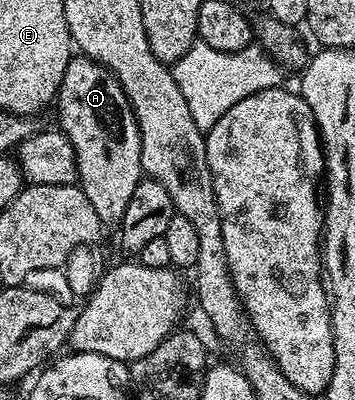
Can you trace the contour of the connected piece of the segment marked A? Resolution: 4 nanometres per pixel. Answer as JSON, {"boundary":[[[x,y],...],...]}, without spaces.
{"boundary":[[[74,54],[71,55],[70,61],[68,62],[68,70],[64,70],[62,85],[56,97],[56,108],[62,111],[58,116],[59,122],[62,123],[59,124],[60,131],[66,135],[68,142],[72,142],[72,146],[74,147],[76,166],[78,167],[77,183],[80,185],[82,193],[88,198],[88,202],[92,202],[92,210],[96,210],[96,214],[102,219],[103,225],[121,225],[124,210],[132,198],[132,190],[136,190],[136,186],[144,178],[144,173],[142,171],[142,135],[140,134],[140,126],[138,125],[136,114],[134,113],[134,107],[130,105],[130,100],[126,96],[126,91],[123,90],[122,84],[118,81],[117,76],[115,76],[105,64],[99,64],[97,60],[91,60],[88,56]]]}

